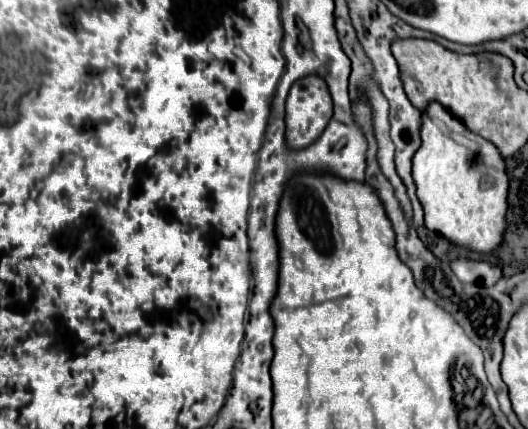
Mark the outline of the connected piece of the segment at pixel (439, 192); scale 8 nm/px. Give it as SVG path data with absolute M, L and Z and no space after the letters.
M429 101L429 105L421 111L419 137L421 137L421 147L413 155L413 181L417 185L417 197L425 209L425 227L429 231L445 235L455 245L465 245L479 253L495 251L503 241L503 231L507 227L505 213L507 213L507 189L509 189L505 163L497 147L491 141L471 133L457 117L453 117L437 101Z

